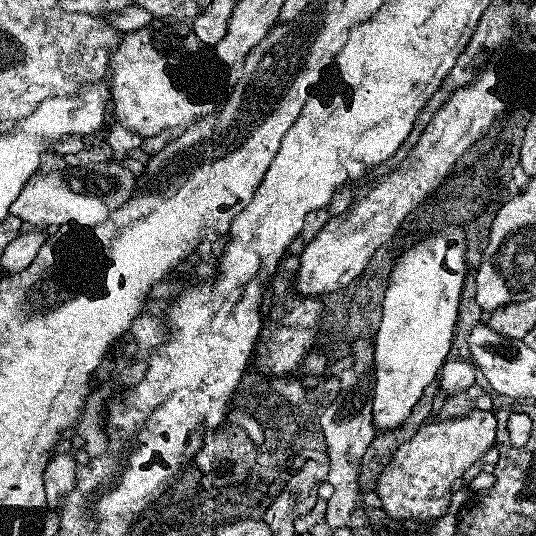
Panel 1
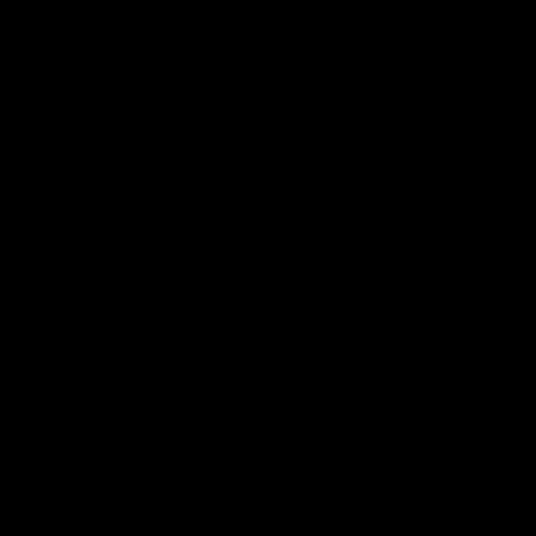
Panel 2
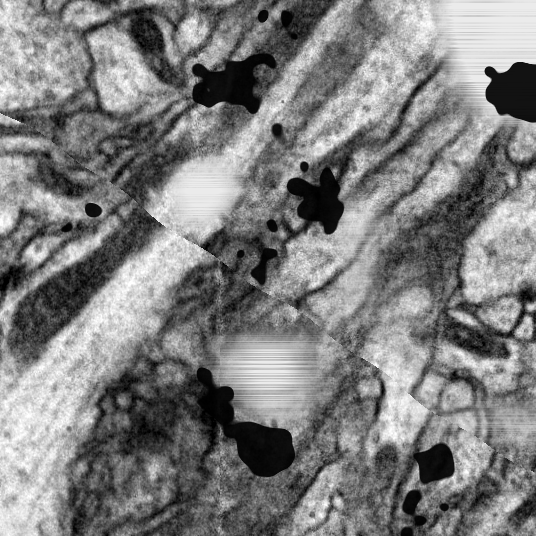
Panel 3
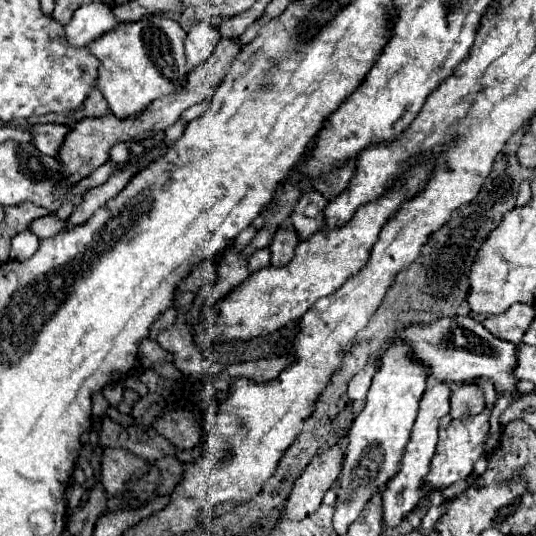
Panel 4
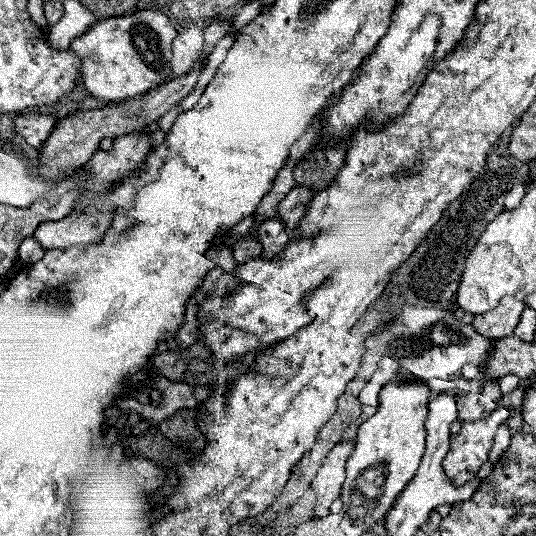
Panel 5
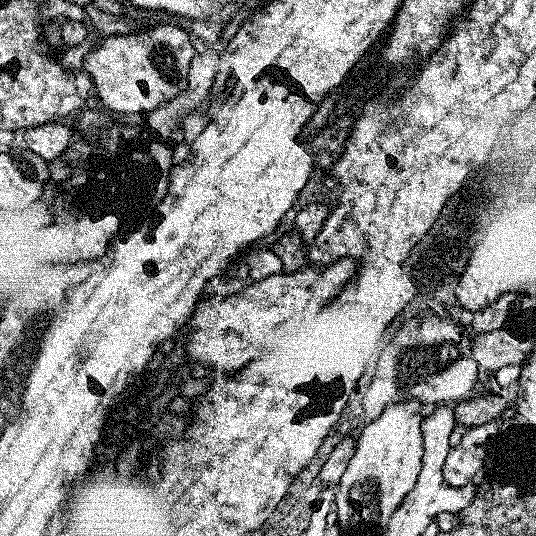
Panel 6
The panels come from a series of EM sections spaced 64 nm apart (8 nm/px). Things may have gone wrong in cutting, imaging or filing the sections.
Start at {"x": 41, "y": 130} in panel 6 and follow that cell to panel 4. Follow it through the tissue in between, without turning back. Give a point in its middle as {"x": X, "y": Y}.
{"x": 48, "y": 138}

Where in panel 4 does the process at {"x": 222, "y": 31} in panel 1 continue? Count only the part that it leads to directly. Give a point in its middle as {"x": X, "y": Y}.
{"x": 200, "y": 43}

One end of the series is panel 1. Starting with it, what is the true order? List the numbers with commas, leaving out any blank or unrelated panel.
1, 3, 4, 5, 6

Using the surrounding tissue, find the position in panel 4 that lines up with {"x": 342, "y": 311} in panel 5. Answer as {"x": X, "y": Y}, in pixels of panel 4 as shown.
{"x": 352, "y": 316}

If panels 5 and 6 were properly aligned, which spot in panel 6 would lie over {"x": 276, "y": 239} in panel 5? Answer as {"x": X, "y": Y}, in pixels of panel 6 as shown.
{"x": 295, "y": 256}

